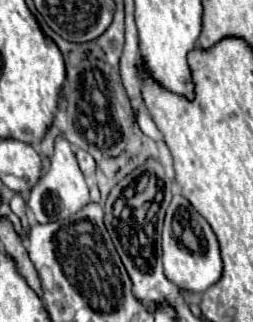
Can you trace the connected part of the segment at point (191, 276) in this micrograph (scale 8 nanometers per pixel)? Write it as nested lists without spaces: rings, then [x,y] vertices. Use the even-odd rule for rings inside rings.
[[[176,196],[172,202],[170,202],[170,208],[166,212],[166,218],[164,218],[164,230],[162,230],[162,250],[164,250],[164,272],[168,276],[168,280],[172,280],[180,290],[188,290],[188,292],[194,292],[194,294],[202,294],[208,286],[212,286],[212,282],[218,282],[220,280],[220,274],[222,274],[222,260],[220,260],[220,248],[218,248],[218,242],[216,242],[216,236],[212,232],[212,228],[208,226],[208,222],[190,206],[190,202],[182,196]],[[178,206],[186,206],[190,210],[190,214],[194,216],[196,224],[200,226],[202,230],[202,236],[206,240],[206,250],[202,254],[198,252],[190,252],[188,248],[184,248],[182,244],[178,244],[178,240],[174,238],[172,234],[172,216],[176,212]]]

